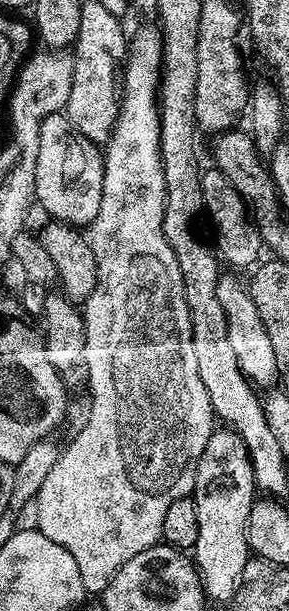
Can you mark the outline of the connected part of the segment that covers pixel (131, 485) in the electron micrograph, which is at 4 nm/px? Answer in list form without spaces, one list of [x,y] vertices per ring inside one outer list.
[[[154,24],[139,29],[129,37],[127,60],[123,62],[121,70],[121,96],[119,99],[119,113],[115,119],[115,126],[111,128],[111,137],[107,140],[103,153],[103,190],[101,191],[101,211],[91,220],[89,226],[89,240],[93,247],[93,255],[97,259],[97,287],[82,302],[81,314],[85,327],[85,360],[88,363],[88,377],[86,386],[91,387],[89,398],[92,410],[89,414],[89,423],[76,437],[62,446],[59,458],[41,489],[35,502],[37,503],[37,519],[39,532],[44,533],[53,543],[65,547],[69,555],[77,562],[81,570],[81,583],[88,594],[102,594],[102,591],[133,559],[133,555],[141,555],[141,551],[149,551],[149,547],[163,541],[165,514],[172,503],[177,499],[194,494],[195,480],[197,479],[197,463],[201,453],[205,451],[205,443],[209,443],[209,435],[216,428],[217,418],[213,411],[213,403],[209,403],[209,391],[205,391],[205,383],[201,383],[201,374],[197,372],[197,354],[193,351],[193,331],[189,319],[189,307],[185,303],[185,291],[181,283],[181,267],[177,267],[177,255],[173,255],[173,247],[169,247],[169,239],[163,230],[163,212],[165,211],[165,171],[161,163],[161,127],[159,126],[159,78],[163,67],[163,34]]]

